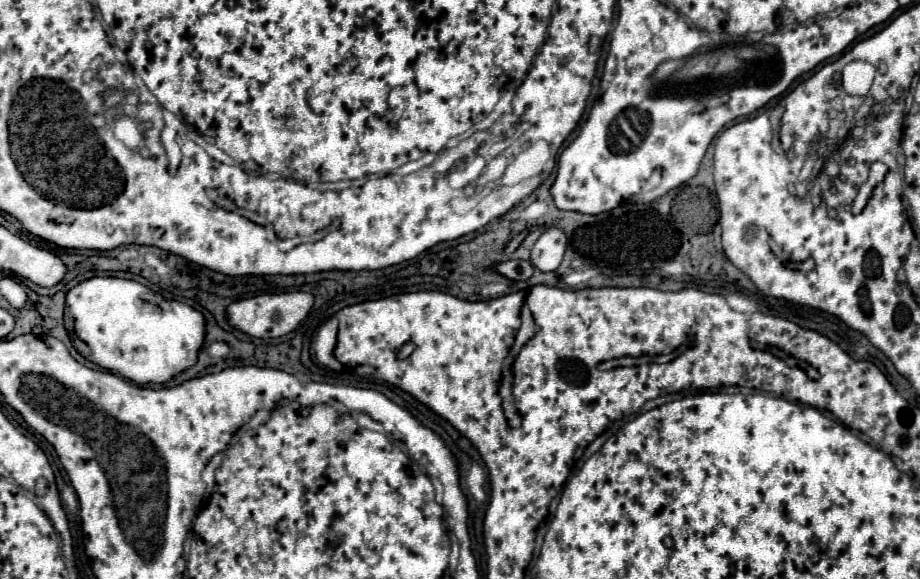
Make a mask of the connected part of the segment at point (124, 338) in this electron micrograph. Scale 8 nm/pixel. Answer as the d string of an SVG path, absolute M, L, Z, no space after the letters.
M100 276L76 284L66 294L64 328L68 330L72 342L80 342L74 346L86 360L98 364L104 370L116 372L136 384L166 384L174 380L178 374L182 374L198 362L198 352L204 346L206 338L206 318L196 308L150 292L136 280Z

